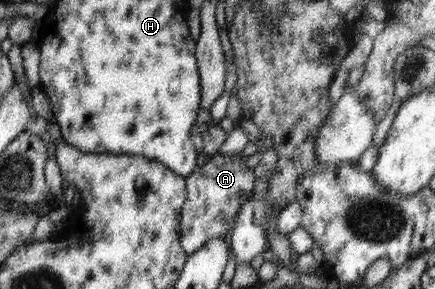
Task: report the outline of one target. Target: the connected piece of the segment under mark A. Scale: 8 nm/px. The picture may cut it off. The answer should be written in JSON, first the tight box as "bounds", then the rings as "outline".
{"bounds":[179,153,255,255],"outline":[[[217,153],[197,166],[195,172],[188,175],[187,199],[179,217],[179,241],[186,254],[191,255],[203,248],[213,237],[225,237],[236,224],[236,217],[239,215],[240,209],[250,200],[251,189],[255,185],[253,169],[246,165],[246,160],[247,157],[243,157],[241,154],[220,155]]]}

